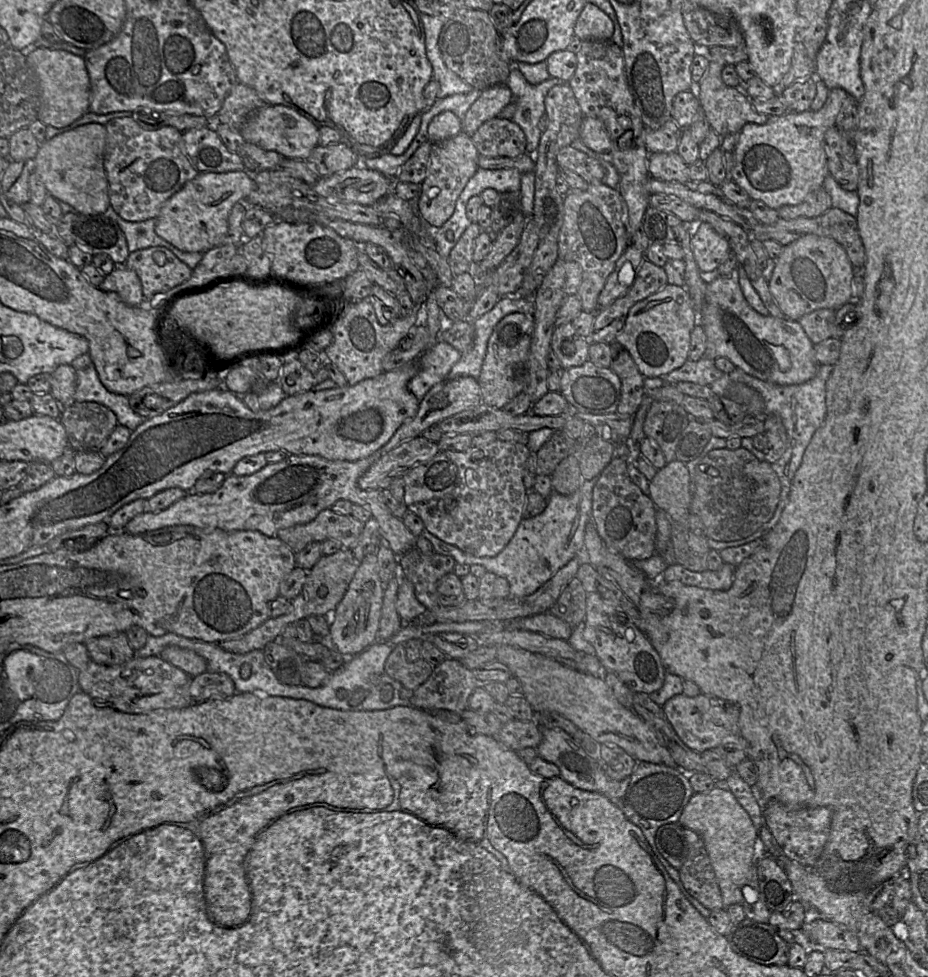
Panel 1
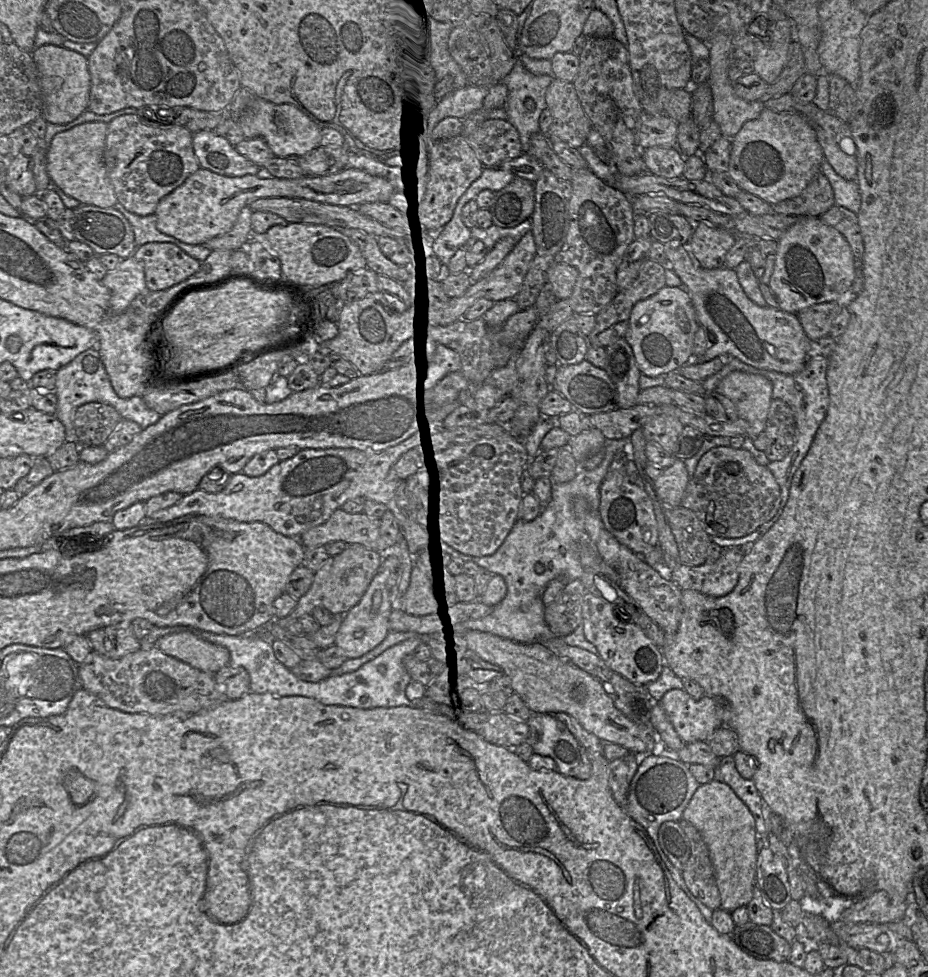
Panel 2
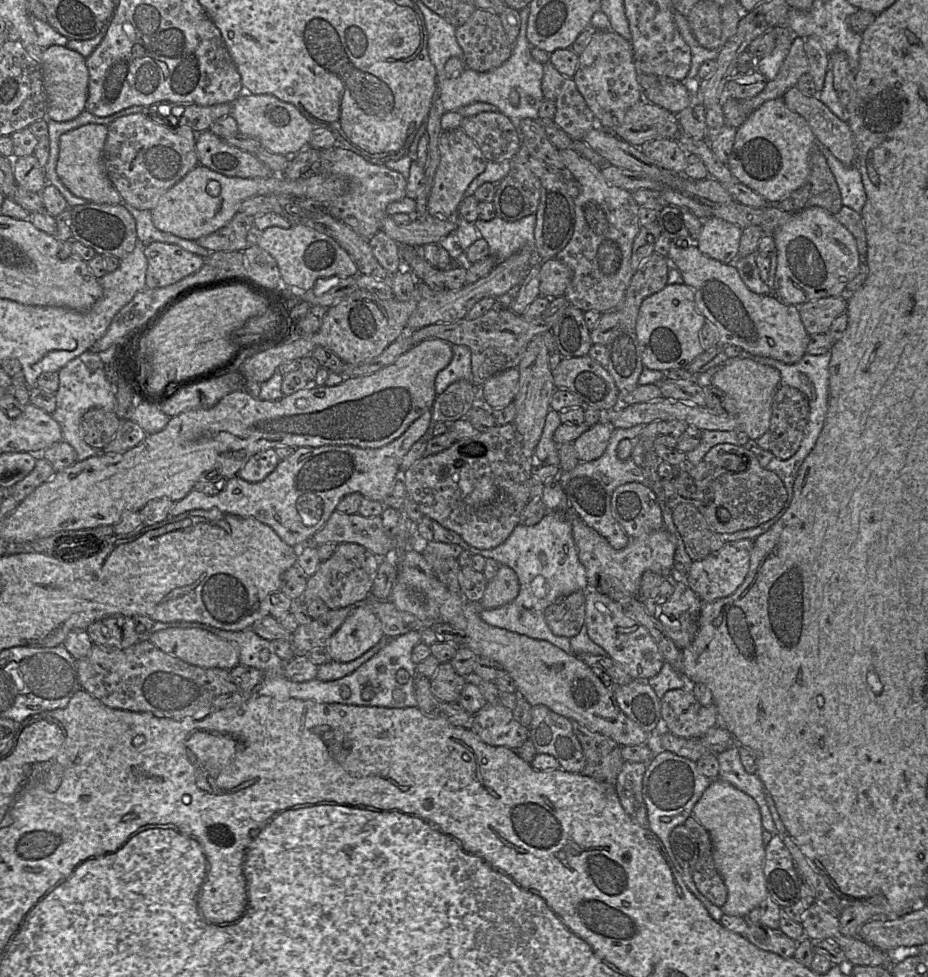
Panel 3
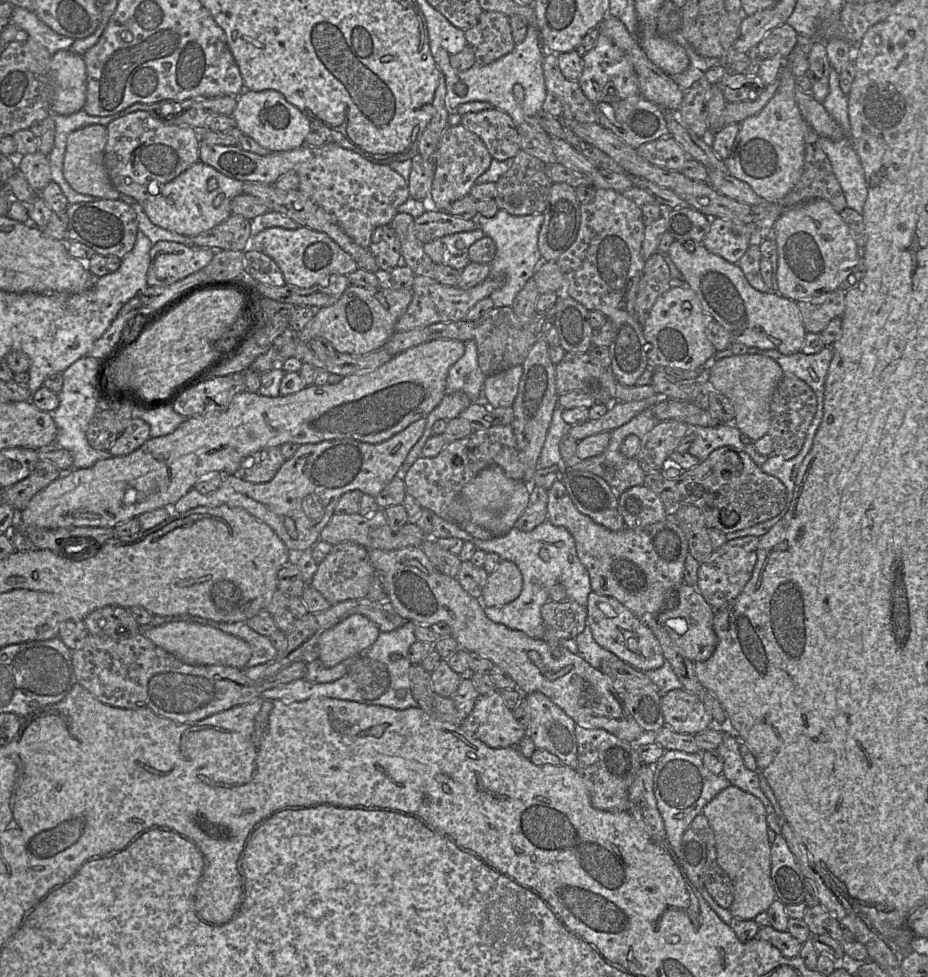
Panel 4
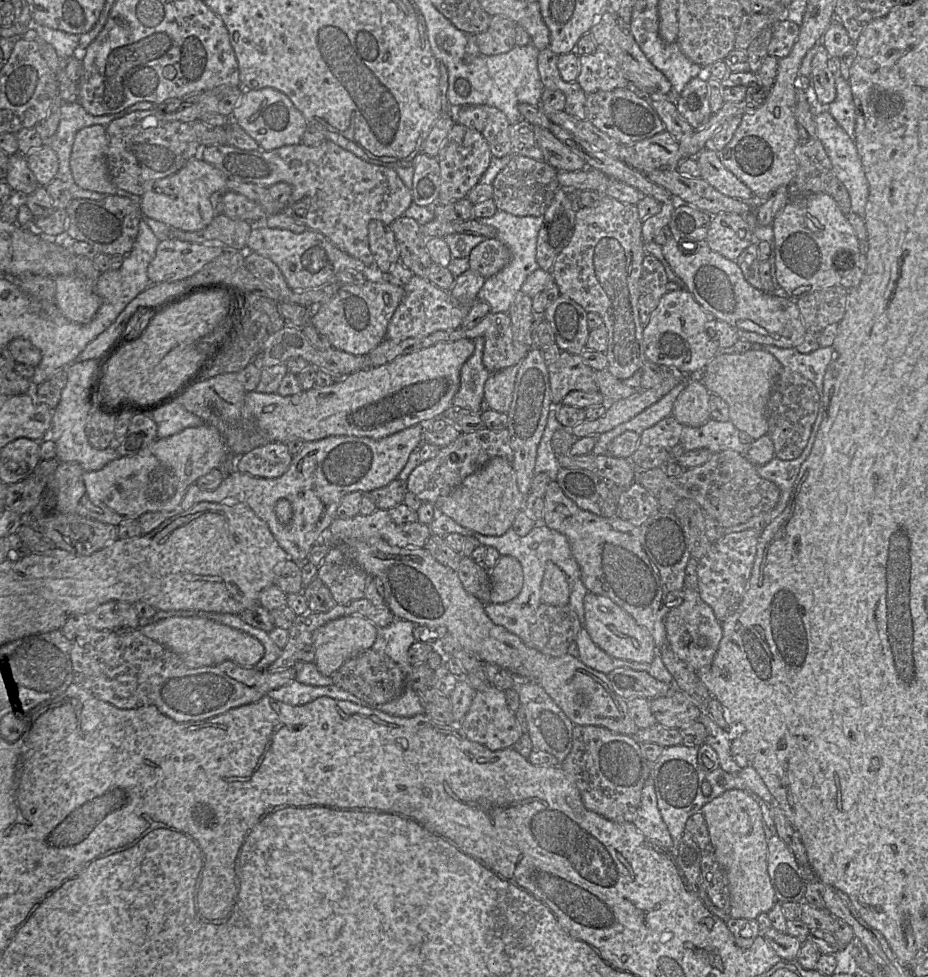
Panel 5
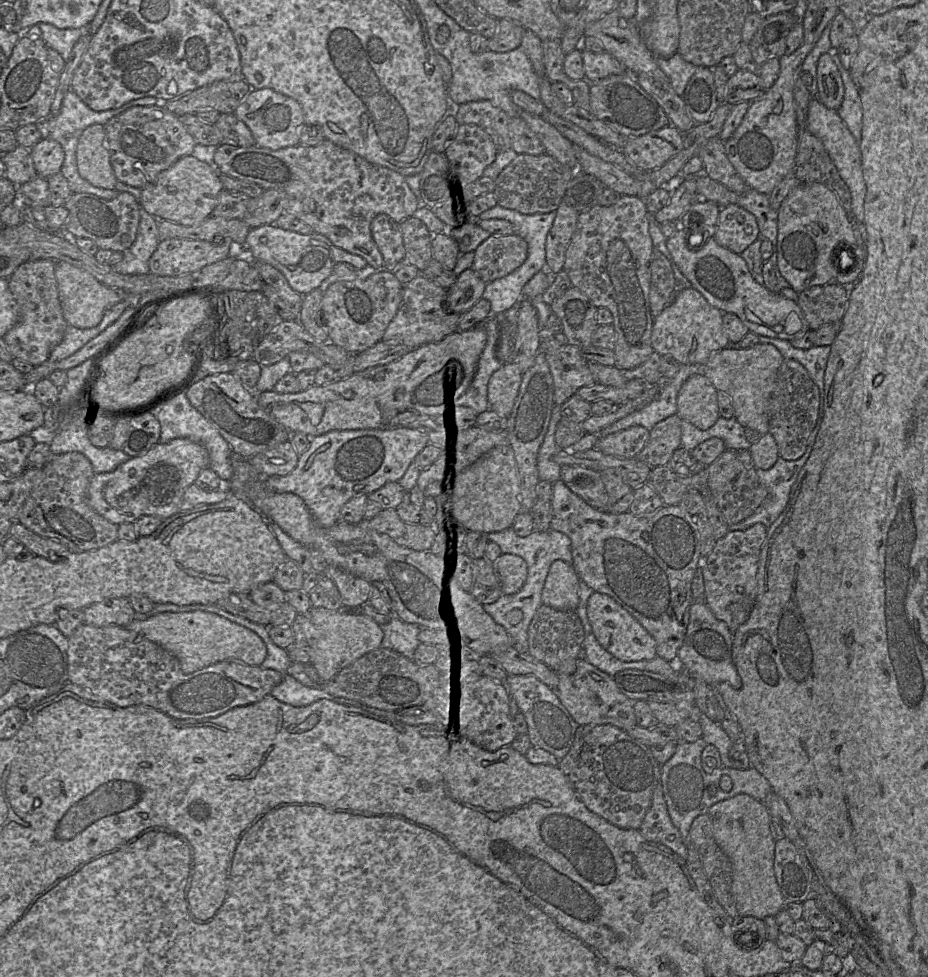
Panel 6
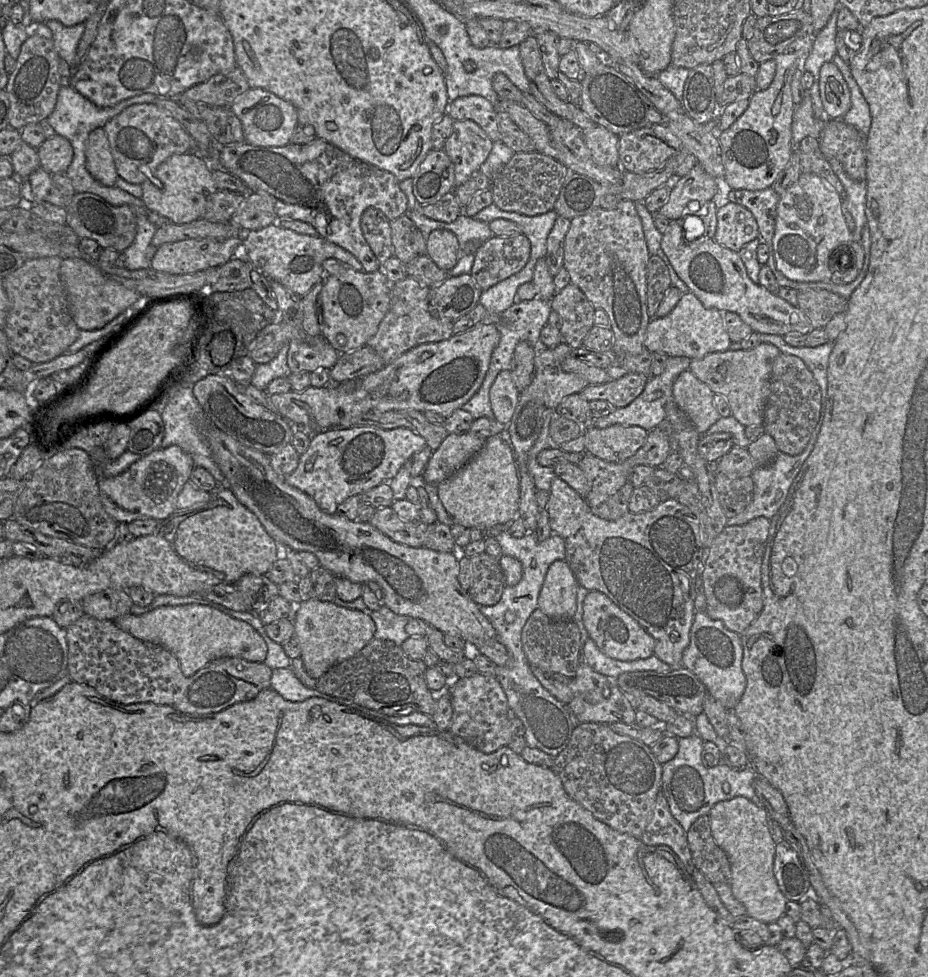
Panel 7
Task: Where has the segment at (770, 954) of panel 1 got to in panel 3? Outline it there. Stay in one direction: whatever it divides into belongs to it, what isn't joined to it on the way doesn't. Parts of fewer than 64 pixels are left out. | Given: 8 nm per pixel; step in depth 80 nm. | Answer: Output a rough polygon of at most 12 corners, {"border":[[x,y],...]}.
{"border":[[748,925],[743,936],[757,948],[793,957],[798,943],[779,928]]}

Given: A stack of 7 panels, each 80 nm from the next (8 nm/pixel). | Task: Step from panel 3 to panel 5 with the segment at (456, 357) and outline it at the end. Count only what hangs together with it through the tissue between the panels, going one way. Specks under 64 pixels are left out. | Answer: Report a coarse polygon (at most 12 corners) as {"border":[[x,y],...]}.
{"border":[[484,338],[461,368],[451,407],[482,413],[491,373],[482,362]]}

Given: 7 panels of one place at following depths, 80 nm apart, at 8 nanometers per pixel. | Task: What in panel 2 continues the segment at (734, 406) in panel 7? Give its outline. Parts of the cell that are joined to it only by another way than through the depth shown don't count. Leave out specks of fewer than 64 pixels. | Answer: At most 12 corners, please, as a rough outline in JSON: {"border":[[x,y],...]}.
{"border":[[737,370],[715,391],[735,404],[755,439],[766,427],[766,377]]}

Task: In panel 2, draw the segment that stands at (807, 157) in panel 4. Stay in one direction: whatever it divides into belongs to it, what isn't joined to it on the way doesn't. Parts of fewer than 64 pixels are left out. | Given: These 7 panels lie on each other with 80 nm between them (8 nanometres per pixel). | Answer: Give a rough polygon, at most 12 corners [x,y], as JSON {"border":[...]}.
{"border":[[819,172],[799,196],[772,206],[778,214],[819,217],[834,205]]}

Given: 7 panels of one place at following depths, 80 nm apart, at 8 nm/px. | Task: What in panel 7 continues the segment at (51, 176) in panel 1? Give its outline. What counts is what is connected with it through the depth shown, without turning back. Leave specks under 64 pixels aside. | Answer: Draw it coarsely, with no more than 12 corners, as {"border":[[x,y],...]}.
{"border":[[104,128],[89,133],[86,168],[105,186],[118,176]]}

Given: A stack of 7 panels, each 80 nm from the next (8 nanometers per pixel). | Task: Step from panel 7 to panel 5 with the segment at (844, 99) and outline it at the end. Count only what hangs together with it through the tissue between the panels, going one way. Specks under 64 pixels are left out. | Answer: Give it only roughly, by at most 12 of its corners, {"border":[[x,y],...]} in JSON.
{"border":[[821,45],[811,63],[810,80],[817,103],[835,100],[836,86]]}

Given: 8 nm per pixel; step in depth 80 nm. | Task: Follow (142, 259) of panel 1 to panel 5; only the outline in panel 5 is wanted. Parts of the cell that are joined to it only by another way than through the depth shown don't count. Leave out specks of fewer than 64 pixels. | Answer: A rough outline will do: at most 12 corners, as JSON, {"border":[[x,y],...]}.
{"border":[[160,241],[150,285],[186,280],[224,250],[220,241]]}

